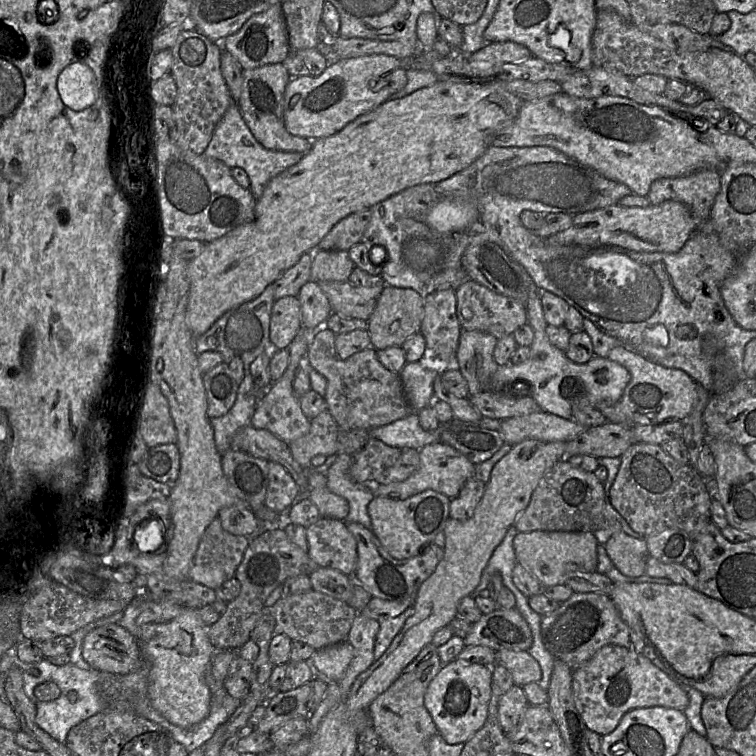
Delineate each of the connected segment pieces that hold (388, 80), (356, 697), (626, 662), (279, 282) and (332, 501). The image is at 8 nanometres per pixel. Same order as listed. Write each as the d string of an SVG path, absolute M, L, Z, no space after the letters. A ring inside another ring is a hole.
M386 55L342 59L317 77L292 77L283 94L284 126L291 135L311 142L331 136L389 100L405 86L405 81L406 65Z
M525 440L512 446L493 467L473 516L466 521L450 518L447 520L442 531L445 537L443 559L435 572L420 586L412 604L413 615L406 620L402 630L382 656L354 681L346 699L346 709L349 713L367 710L368 706L399 678L422 649L431 644L435 633L456 618L459 602L475 591L494 550L528 506L531 495L544 474L555 463L564 459L565 449L566 442L560 441Z
M606 645L573 672L572 692L576 708L585 725L601 736L611 733L630 710L665 707L684 711L688 693L651 660L633 649Z
M313 253L303 254L294 266L272 283L275 300L286 296L298 296L302 286L311 281L312 258Z
M310 467L307 497L318 508L321 517L343 520L349 512L348 502L327 488L325 474Z

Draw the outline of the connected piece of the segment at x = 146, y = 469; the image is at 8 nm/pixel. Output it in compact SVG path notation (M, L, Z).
M169 443L148 448L138 467L143 476L173 485L180 472L180 453L177 444Z

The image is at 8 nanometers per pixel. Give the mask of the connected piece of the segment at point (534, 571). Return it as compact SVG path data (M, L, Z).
M532 531L519 532L513 540L517 562L519 562L542 587L565 585L570 574L596 572L598 546L592 532Z

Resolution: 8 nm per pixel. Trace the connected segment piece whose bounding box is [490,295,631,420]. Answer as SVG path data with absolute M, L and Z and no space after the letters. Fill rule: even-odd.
M534 295L524 304L527 312L527 323L534 330L533 342L530 345L530 356L521 364L499 366L492 374L490 383L498 374L503 374L503 384L516 387L522 393L536 401L542 412L571 420L573 414L581 409L596 407L603 400L619 401L631 379L630 372L607 357L594 356L584 364L577 364L565 355L565 352L553 346L546 334L542 317L542 305Z

